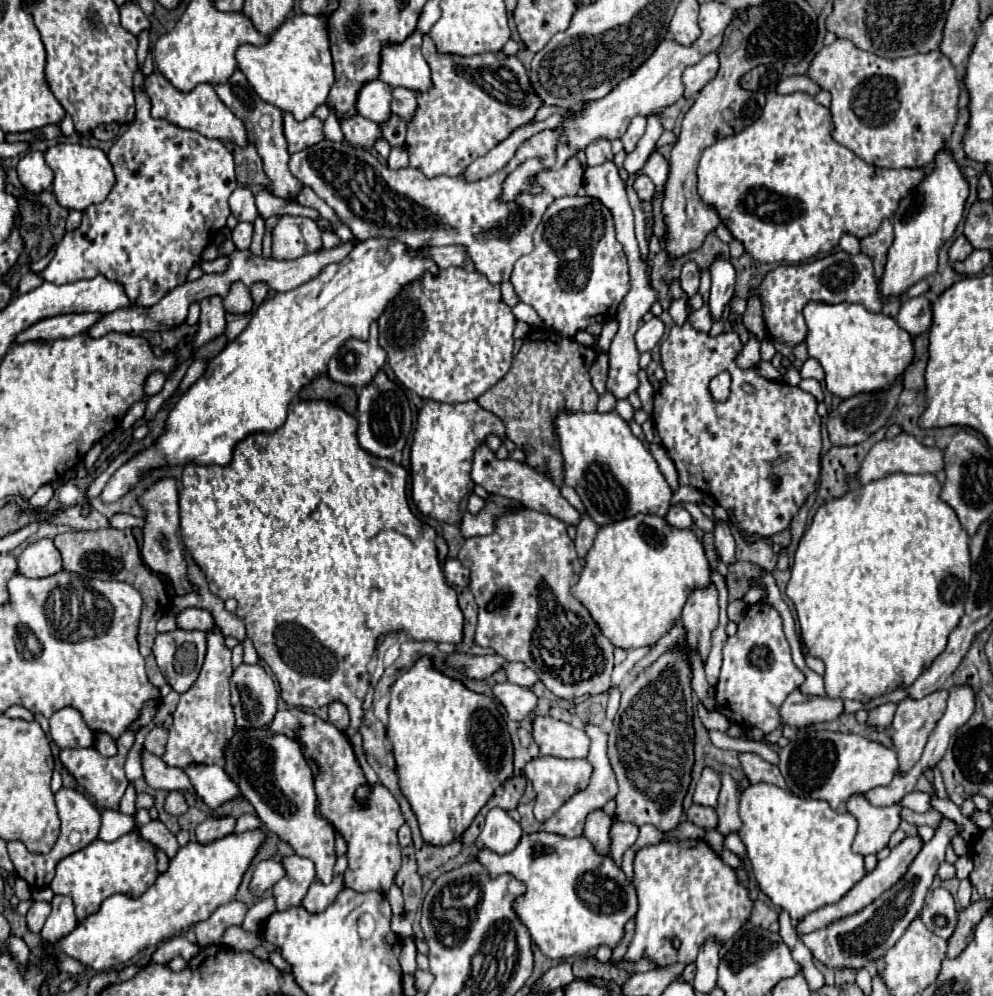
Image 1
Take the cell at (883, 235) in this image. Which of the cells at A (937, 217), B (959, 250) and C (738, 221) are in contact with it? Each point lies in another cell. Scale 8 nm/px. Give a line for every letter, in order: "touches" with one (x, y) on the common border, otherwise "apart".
A: touches (889, 248)
B: apart
C: touches (877, 229)

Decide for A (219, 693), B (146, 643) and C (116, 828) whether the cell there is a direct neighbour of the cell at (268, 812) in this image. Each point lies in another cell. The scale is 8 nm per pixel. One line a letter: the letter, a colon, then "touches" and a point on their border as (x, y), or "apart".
A: touches (225, 746)
B: apart
C: apart

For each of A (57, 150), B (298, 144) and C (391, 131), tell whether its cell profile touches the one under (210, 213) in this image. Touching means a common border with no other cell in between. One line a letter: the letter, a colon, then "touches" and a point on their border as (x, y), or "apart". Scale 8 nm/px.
A: touches (111, 188)
B: apart
C: apart

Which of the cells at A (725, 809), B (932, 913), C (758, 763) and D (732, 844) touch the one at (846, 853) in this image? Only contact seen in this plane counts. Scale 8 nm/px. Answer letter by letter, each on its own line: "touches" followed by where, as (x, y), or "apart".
A: touches (738, 812)
B: apart
C: touches (769, 783)
D: touches (742, 844)

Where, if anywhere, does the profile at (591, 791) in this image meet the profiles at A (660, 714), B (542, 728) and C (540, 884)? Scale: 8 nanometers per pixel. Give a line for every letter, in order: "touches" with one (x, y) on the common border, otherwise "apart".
A: touches (611, 765)
B: touches (589, 739)
C: touches (560, 833)

